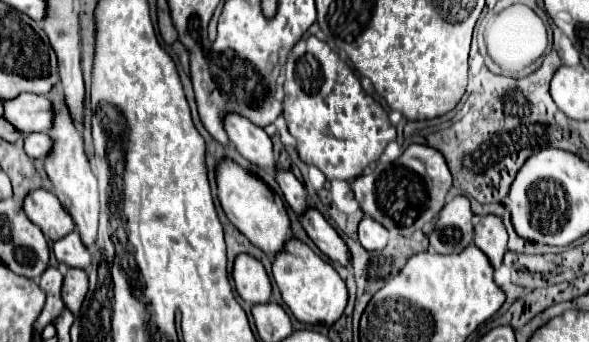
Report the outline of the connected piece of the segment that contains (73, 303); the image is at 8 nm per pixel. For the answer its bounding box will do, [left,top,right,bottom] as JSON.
[63,269,87,313]

